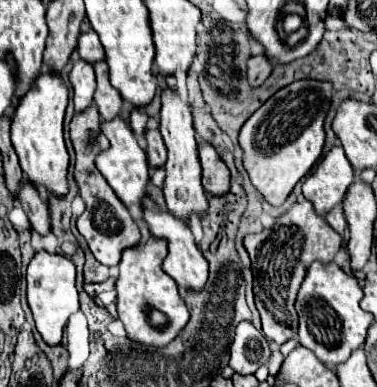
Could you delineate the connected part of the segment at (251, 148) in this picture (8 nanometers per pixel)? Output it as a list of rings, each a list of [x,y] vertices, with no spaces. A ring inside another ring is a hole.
[[[296,80],[284,88],[280,88],[276,94],[272,94],[242,126],[240,130],[240,146],[244,148],[244,168],[256,186],[256,190],[272,204],[280,206],[296,186],[296,182],[308,174],[308,170],[314,166],[314,162],[320,158],[322,148],[324,148],[324,120],[330,110],[334,86],[332,82],[322,82],[322,80]]]

